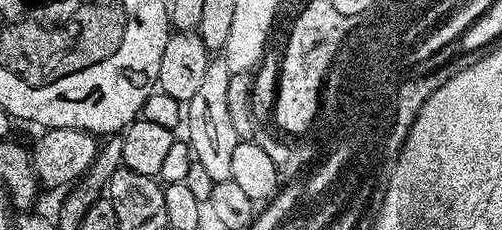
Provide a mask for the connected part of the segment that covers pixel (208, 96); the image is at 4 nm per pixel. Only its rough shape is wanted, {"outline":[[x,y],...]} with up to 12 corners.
{"outline":[[205,69],[185,105],[194,162],[215,183],[231,178],[241,142],[229,118],[231,70]]}

